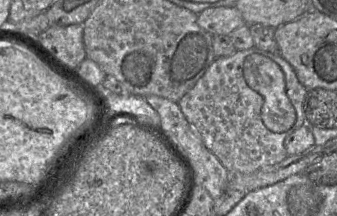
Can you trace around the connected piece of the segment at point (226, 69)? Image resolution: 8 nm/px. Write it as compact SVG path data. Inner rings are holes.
M253 46L236 51L231 56L216 58L204 75L179 100L178 105L205 146L229 173L249 174L277 164L288 156L284 146L285 138L306 124L304 101L307 91L284 58Z

